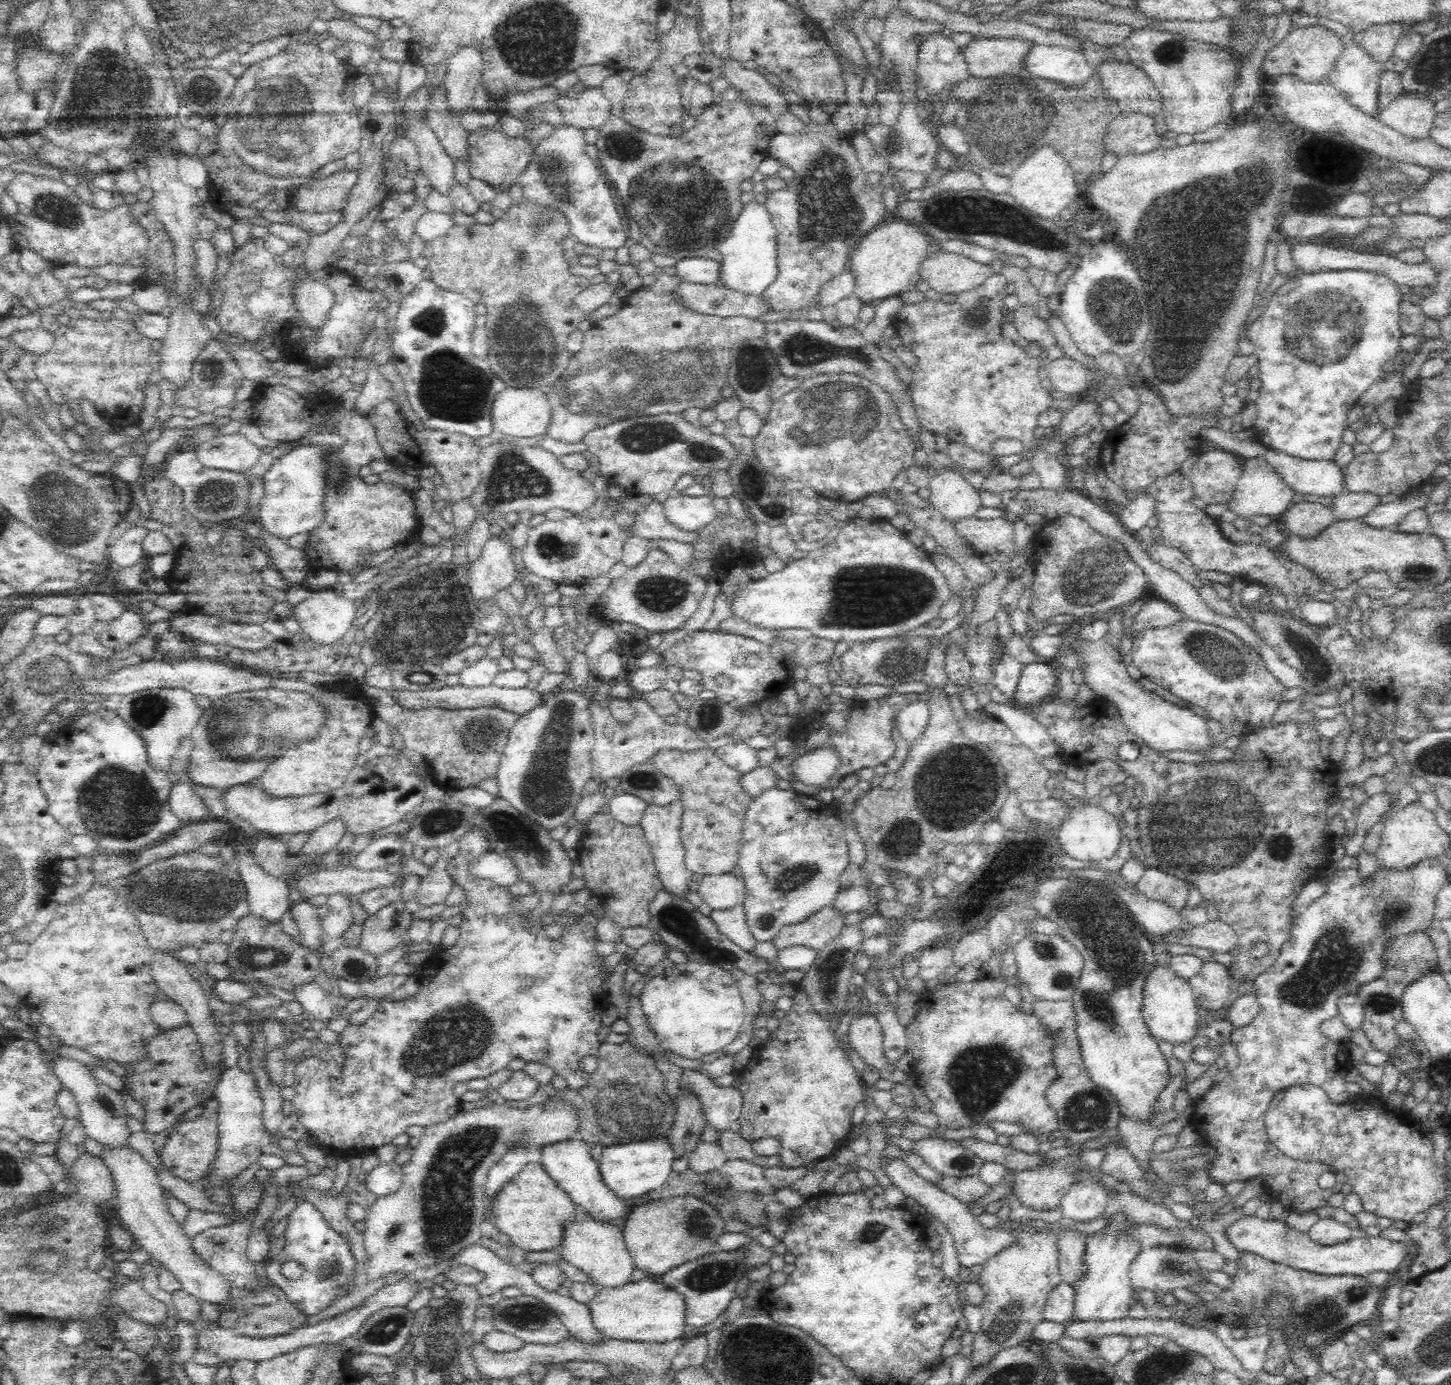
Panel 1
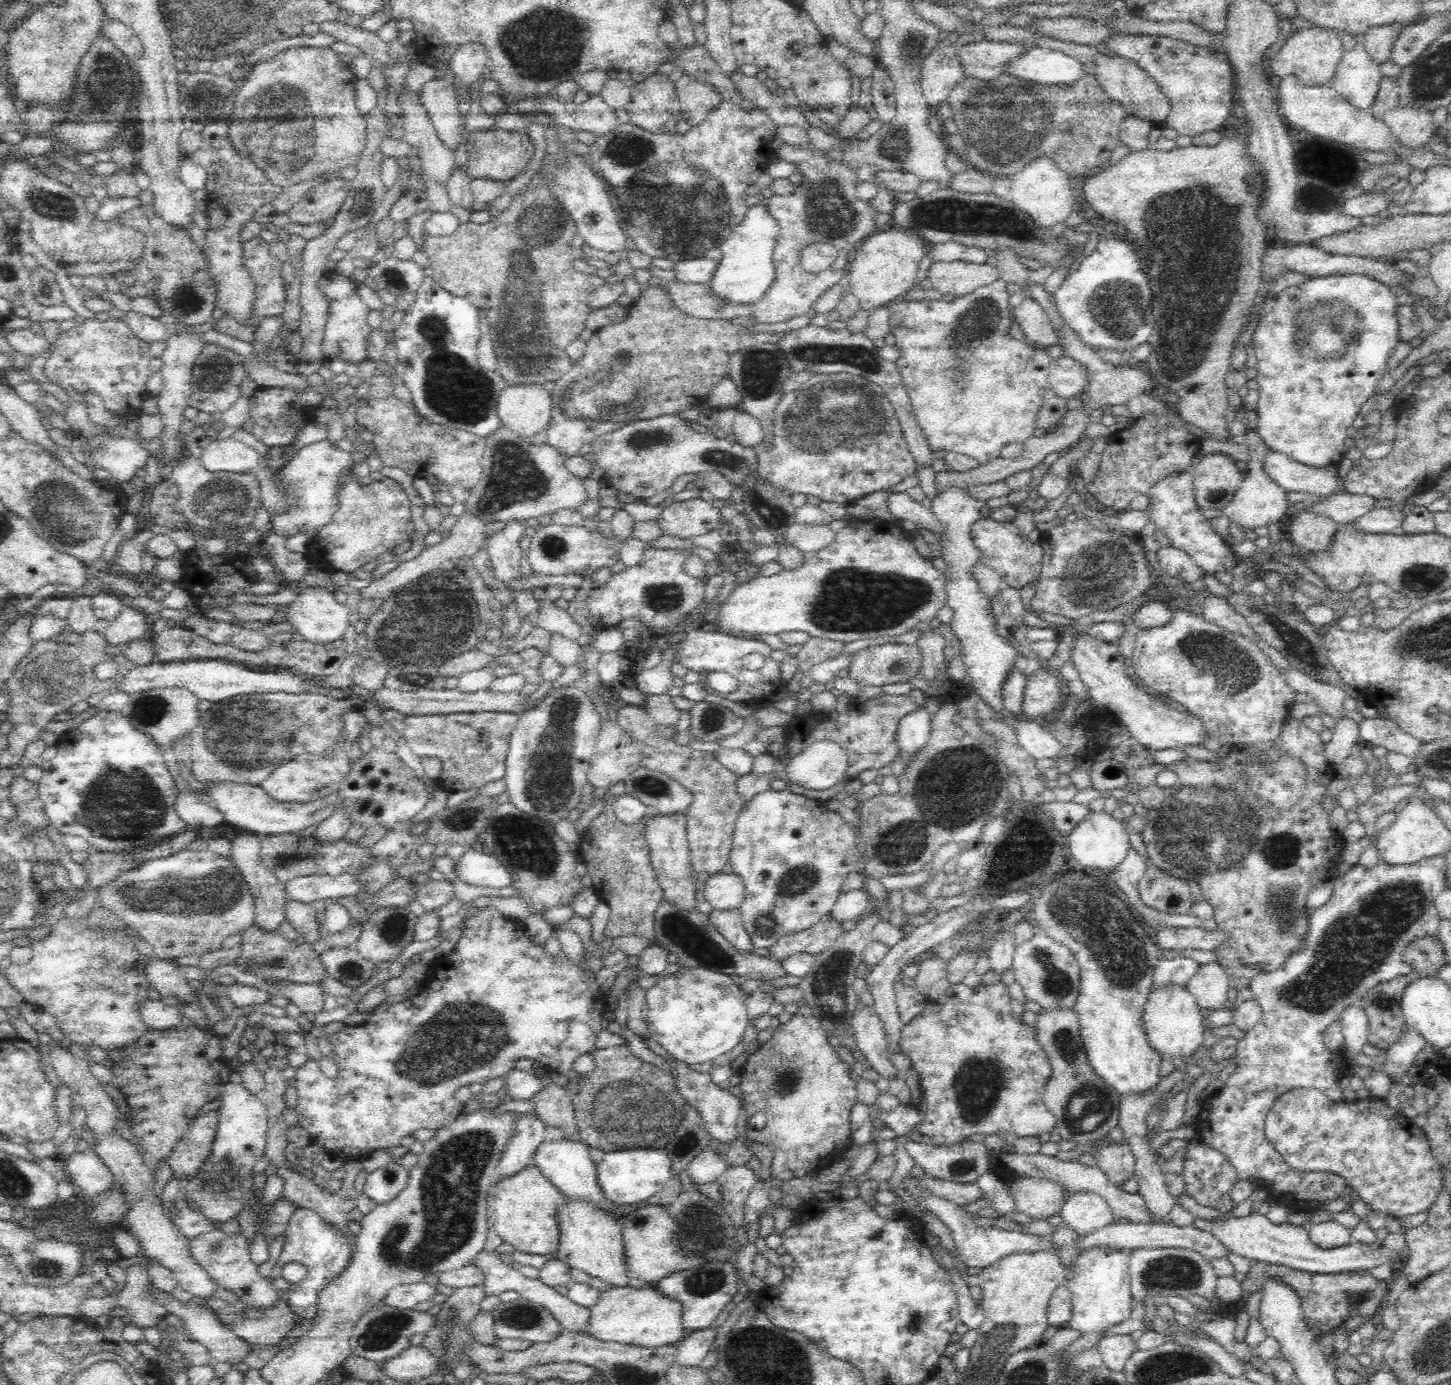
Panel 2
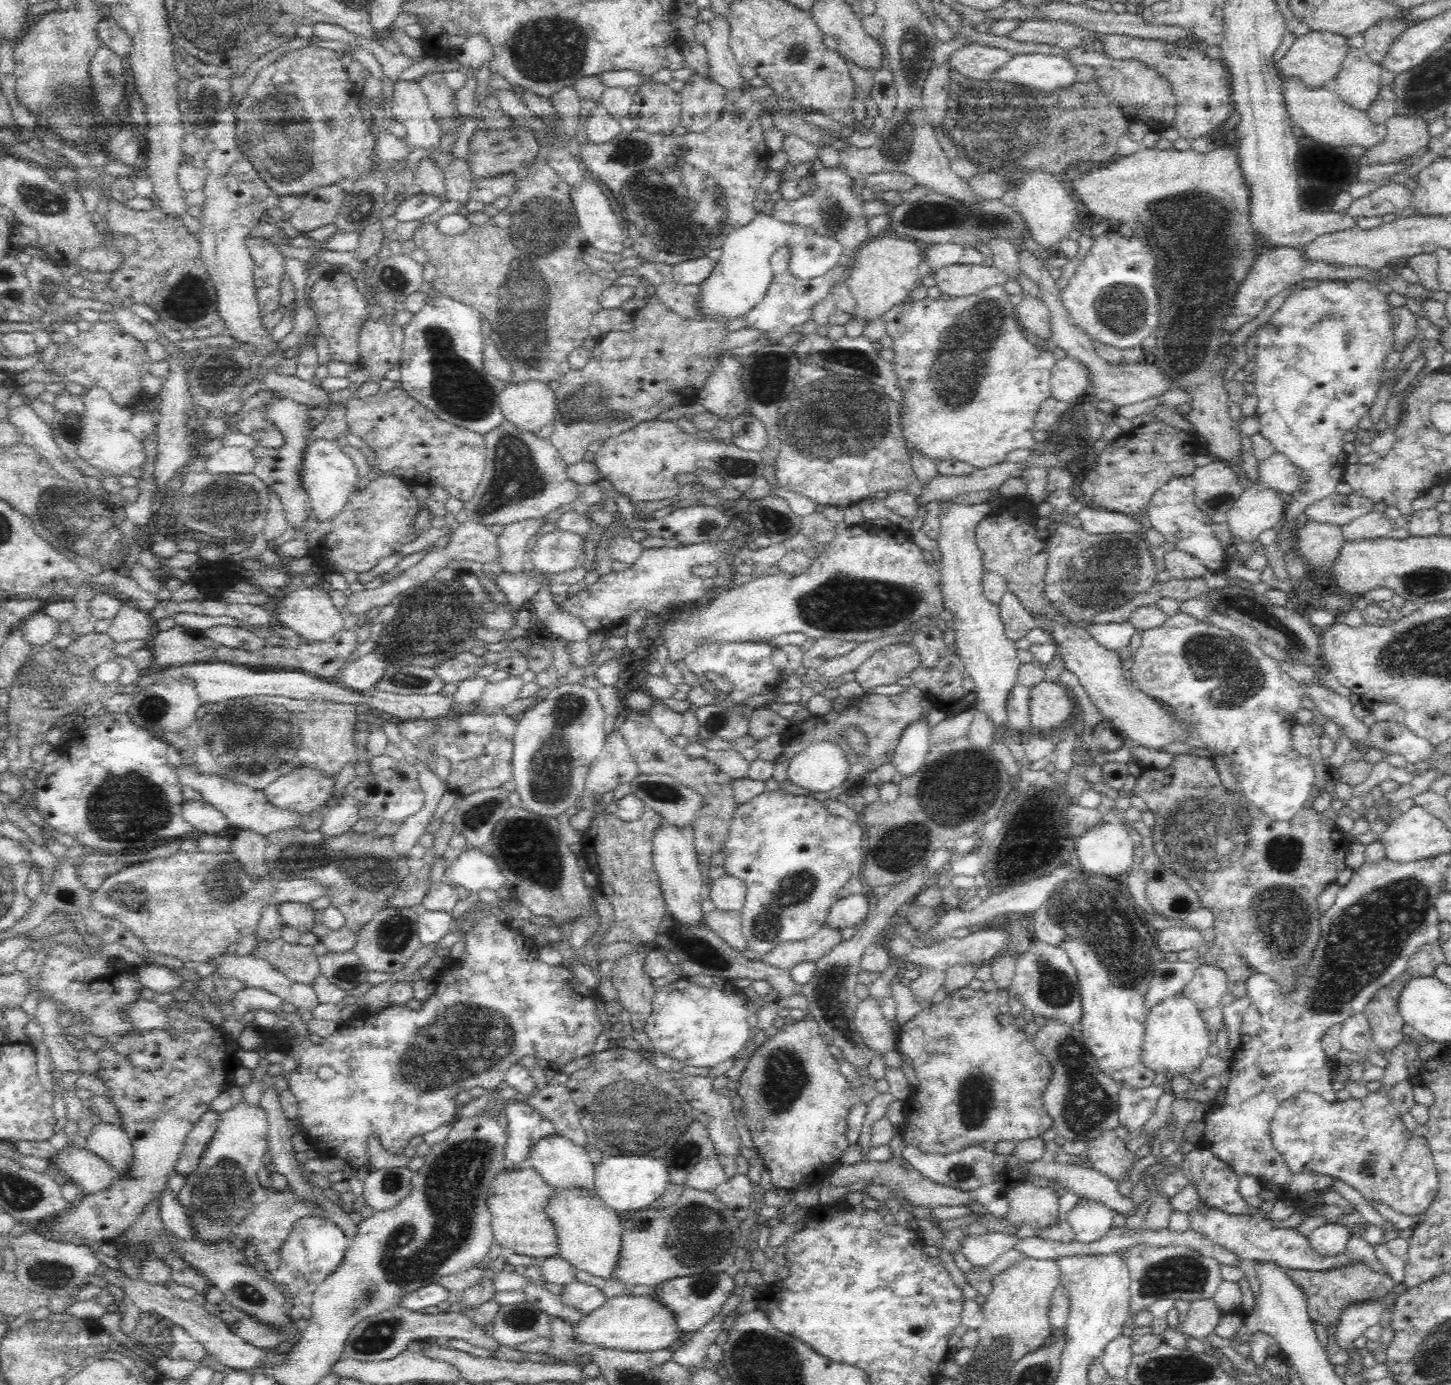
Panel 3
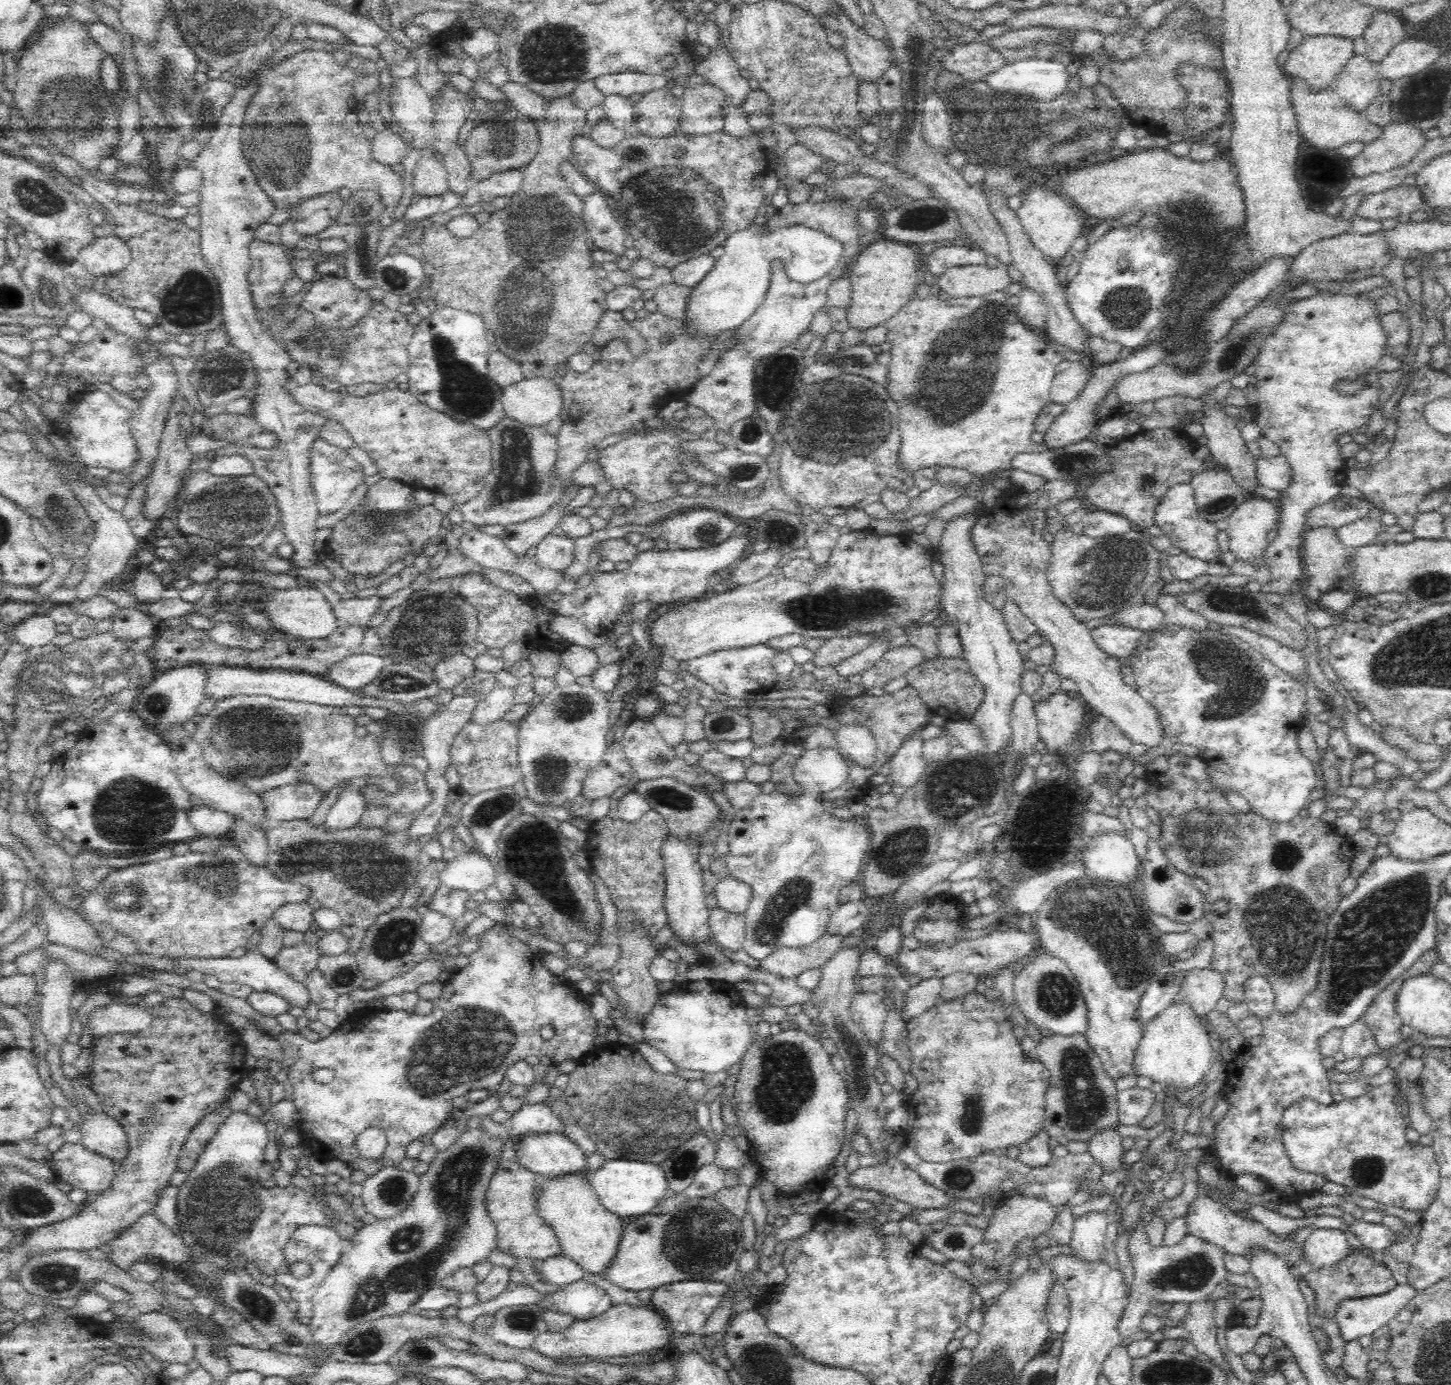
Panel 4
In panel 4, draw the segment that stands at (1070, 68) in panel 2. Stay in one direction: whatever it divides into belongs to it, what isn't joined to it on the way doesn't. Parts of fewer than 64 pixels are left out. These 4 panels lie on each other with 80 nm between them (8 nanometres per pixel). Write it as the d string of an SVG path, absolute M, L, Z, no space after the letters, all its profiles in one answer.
M1036 55L1005 63L1002 68L989 74L984 80L990 85L990 91L996 91L996 93L1014 93L1014 97L1024 95L1024 97L1040 99L1041 102L1052 102L1053 98L1066 90L1070 82L1070 74L1064 64L1056 58L1042 58Z

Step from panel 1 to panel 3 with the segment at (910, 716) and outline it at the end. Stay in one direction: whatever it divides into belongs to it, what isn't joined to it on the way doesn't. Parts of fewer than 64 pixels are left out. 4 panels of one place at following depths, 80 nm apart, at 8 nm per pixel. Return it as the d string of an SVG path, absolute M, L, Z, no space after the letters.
M924 716L911 720L904 728L892 762L896 772L902 777L914 774L922 766L929 750L931 732Z

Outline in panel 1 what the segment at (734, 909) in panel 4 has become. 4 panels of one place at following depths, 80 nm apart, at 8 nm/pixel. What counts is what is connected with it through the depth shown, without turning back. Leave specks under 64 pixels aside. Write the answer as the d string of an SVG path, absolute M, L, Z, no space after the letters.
M731 873L705 876L698 884L697 893L713 911L738 906L746 898L744 880Z

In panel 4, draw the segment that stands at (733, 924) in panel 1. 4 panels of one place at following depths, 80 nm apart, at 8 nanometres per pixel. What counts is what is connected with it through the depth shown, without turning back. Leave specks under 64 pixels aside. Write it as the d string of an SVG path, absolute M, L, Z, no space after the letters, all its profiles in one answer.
M721 908L709 909L707 920L711 936L732 952L742 950L745 942L745 918L743 914L731 913Z

